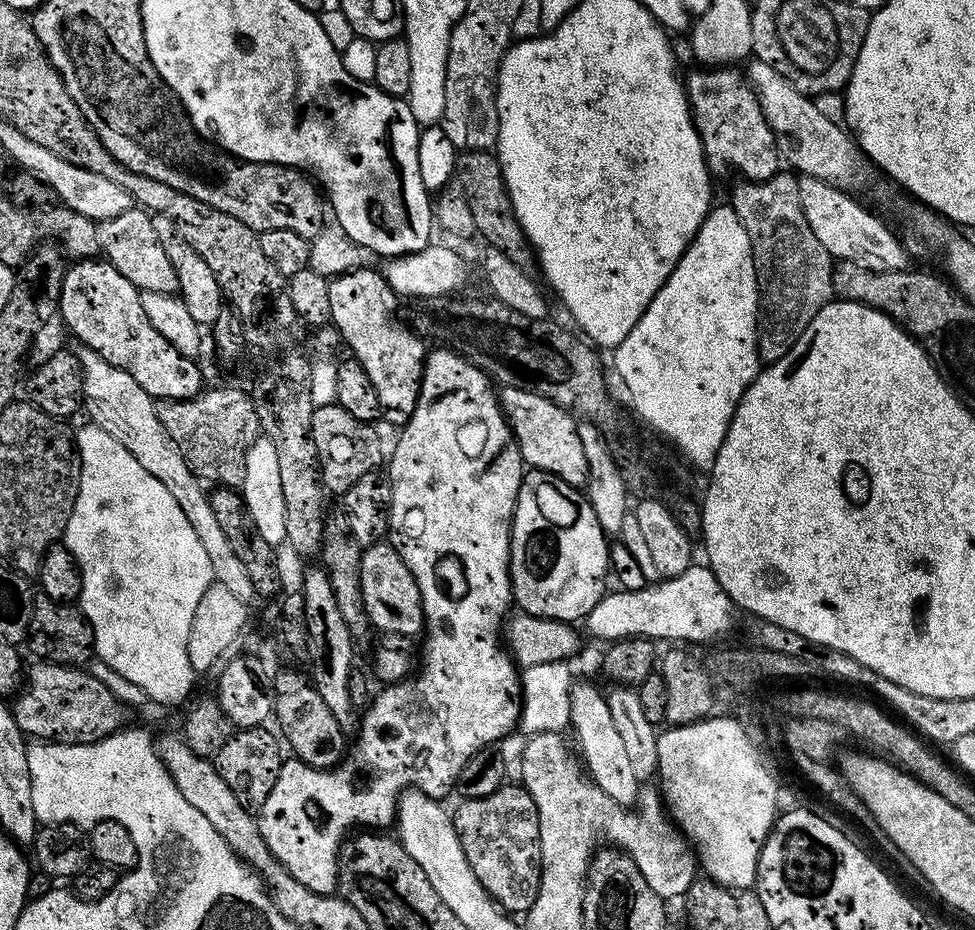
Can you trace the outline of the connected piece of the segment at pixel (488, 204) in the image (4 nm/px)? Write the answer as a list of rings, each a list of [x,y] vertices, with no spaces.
[[[484,149],[482,151],[461,151],[456,158],[455,167],[456,183],[462,186],[462,190],[466,193],[466,202],[469,203],[470,214],[473,215],[475,228],[480,238],[484,238],[486,244],[510,259],[527,277],[537,279],[539,277],[539,264],[536,260],[536,253],[533,251],[532,246],[525,238],[524,231],[521,224],[518,222],[513,213],[512,204],[509,202],[508,191],[505,188],[504,175],[501,172],[500,162],[495,153]]]

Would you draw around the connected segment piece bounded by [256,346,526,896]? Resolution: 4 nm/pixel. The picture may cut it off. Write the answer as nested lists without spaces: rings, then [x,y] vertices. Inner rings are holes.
[[[439,347],[433,352],[431,349],[427,353],[416,409],[399,429],[400,437],[397,438],[396,445],[390,448],[392,465],[387,465],[386,468],[392,481],[392,505],[388,511],[386,540],[387,543],[394,546],[394,550],[398,550],[398,554],[402,558],[402,562],[406,562],[410,574],[414,574],[414,582],[420,591],[420,601],[424,611],[423,631],[426,635],[423,637],[423,640],[425,639],[424,653],[418,656],[418,671],[403,680],[397,680],[395,684],[381,687],[381,692],[377,696],[375,693],[371,697],[370,703],[363,709],[362,715],[359,717],[358,727],[354,733],[356,741],[353,744],[351,741],[344,759],[339,764],[335,764],[333,768],[312,768],[301,760],[285,759],[278,770],[278,782],[274,782],[274,790],[270,790],[270,794],[266,794],[266,802],[262,802],[256,816],[256,825],[260,827],[260,833],[270,854],[274,854],[274,858],[278,862],[282,862],[286,871],[294,878],[298,878],[298,882],[302,882],[302,886],[314,890],[319,896],[331,896],[337,891],[336,875],[340,861],[340,845],[353,831],[353,829],[351,830],[352,824],[361,824],[359,827],[364,830],[387,829],[384,827],[391,820],[393,823],[397,819],[402,793],[411,787],[419,788],[426,796],[444,798],[448,791],[450,793],[453,791],[458,774],[462,770],[462,766],[466,766],[470,757],[485,751],[489,746],[496,746],[503,736],[510,735],[514,730],[516,732],[521,723],[522,676],[507,647],[502,643],[501,632],[505,627],[506,617],[514,604],[512,574],[508,570],[512,553],[512,516],[516,513],[516,499],[520,493],[520,483],[524,481],[526,465],[520,448],[516,444],[516,437],[512,435],[512,425],[504,416],[497,389],[488,373],[472,361],[467,360],[465,356],[452,351],[451,348]]]

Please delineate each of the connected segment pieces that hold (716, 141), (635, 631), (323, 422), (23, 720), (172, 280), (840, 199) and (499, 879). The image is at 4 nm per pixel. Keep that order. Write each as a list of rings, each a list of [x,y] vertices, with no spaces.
[[[731,67],[692,72],[684,80],[684,93],[688,95],[692,121],[696,123],[704,155],[708,158],[708,171],[719,174],[733,168],[741,172],[739,175],[745,180],[768,180],[782,168],[774,130],[770,128],[770,122],[766,122],[766,114],[762,114],[752,85],[741,73],[739,76],[728,68]]]
[[[700,562],[692,563],[674,578],[661,578],[640,590],[615,591],[605,594],[586,617],[588,632],[596,640],[615,642],[643,636],[653,642],[689,640],[692,644],[708,644],[732,628],[732,599],[722,590],[712,569]]]
[[[338,403],[321,404],[312,409],[312,437],[314,438],[314,450],[320,463],[320,478],[329,493],[343,494],[362,478],[362,474],[370,474],[381,467],[380,459],[385,459],[386,448],[380,445],[380,436],[375,432],[372,424],[362,422],[354,418],[354,414],[346,414]]]
[[[33,663],[33,668],[26,672],[26,679],[15,697],[16,704],[11,705],[12,716],[25,737],[36,742],[53,744],[89,744],[101,740],[125,727],[124,712],[126,705],[98,678],[94,678],[83,667],[70,664]]]
[[[139,206],[127,208],[109,220],[99,221],[100,247],[108,263],[114,265],[122,274],[122,278],[130,278],[134,287],[145,292],[175,293],[180,283],[174,274],[174,266],[164,249],[164,243],[158,238],[158,230],[154,230],[152,216]]]
[[[801,175],[799,181],[802,214],[810,230],[814,230],[814,236],[822,242],[822,246],[826,246],[833,258],[858,262],[858,266],[879,272],[909,267],[908,252],[900,245],[899,238],[874,213],[867,212],[857,197],[848,196],[813,176]]]
[[[508,782],[486,798],[459,803],[456,812],[454,808],[454,823],[475,877],[505,912],[526,914],[540,889],[540,827],[534,798],[519,783]]]

